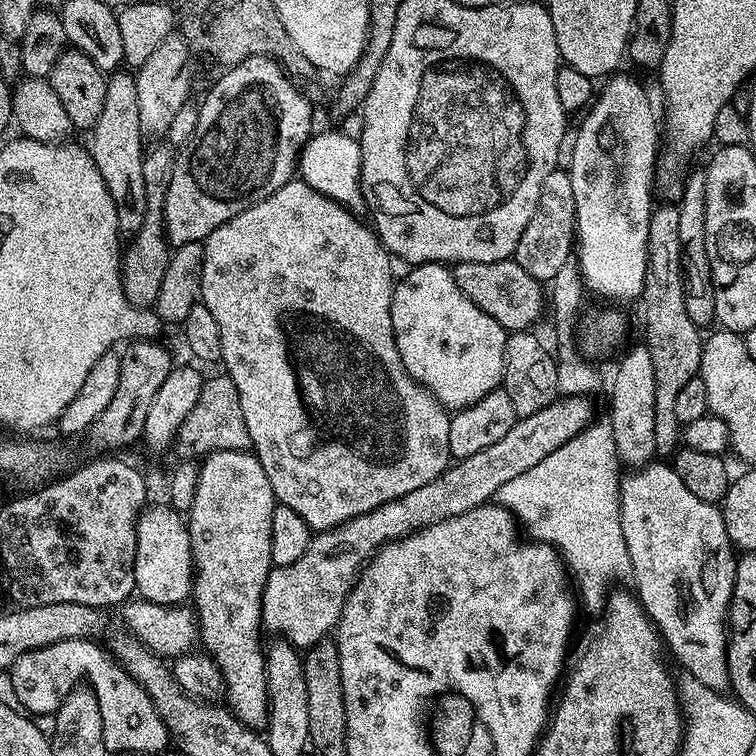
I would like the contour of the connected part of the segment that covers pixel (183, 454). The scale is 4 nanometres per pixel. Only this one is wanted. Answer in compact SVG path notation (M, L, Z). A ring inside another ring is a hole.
M226 374L208 376L202 386L202 394L198 394L198 402L194 402L194 410L186 414L186 422L176 431L174 452L180 458L203 458L209 452L222 450L245 451L250 445L250 434L246 430L246 422L242 418L242 410L238 402L238 389Z

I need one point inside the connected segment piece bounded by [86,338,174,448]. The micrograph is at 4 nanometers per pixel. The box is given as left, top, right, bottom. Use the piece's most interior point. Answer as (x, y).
(144, 364)

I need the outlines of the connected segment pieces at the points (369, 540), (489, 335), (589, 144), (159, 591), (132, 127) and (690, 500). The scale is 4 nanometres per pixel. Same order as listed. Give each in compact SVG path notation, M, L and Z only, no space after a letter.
M561 395L550 402L550 406L538 410L538 414L516 419L510 431L499 442L494 442L494 446L486 446L486 450L478 450L478 454L470 454L470 458L455 461L437 480L339 524L329 532L315 533L310 546L306 546L306 554L302 554L298 562L290 562L290 566L281 568L273 567L269 574L260 607L263 627L277 632L277 637L298 649L313 648L340 623L344 603L356 585L356 577L385 544L489 503L506 482L533 469L551 451L586 430L594 420L594 413L587 402L579 396Z
M417 264L407 269L404 277L395 281L392 289L392 329L402 358L402 366L410 378L427 390L430 395L449 410L459 410L486 398L490 390L501 387L504 378L504 351L509 333L490 314L478 310L454 282L451 267L442 264Z
M613 74L603 81L604 89L602 89L601 92L599 89L599 91L595 93L590 107L583 113L583 116L585 115L584 121L581 122L580 129L578 129L576 132L576 141L574 141L572 144L572 165L567 165L566 171L568 177L570 178L570 182L574 182L574 206L576 207L576 236L574 239L576 245L574 248L574 260L576 264L579 265L580 279L583 281L583 287L587 289L589 293L592 291L594 295L601 296L601 298L604 300L632 300L632 302L636 302L639 301L640 295L642 294L642 286L644 285L644 279L646 278L646 234L650 234L650 214L652 213L652 209L654 207L654 199L652 200L652 192L654 193L654 175L658 166L658 149L661 147L661 144L660 136L658 133L656 133L656 116L658 120L658 112L657 109L656 112L654 109L652 109L652 100L650 97L648 97L647 90L644 89L634 77L620 75L621 74Z
M167 503L154 504L145 507L136 518L134 550L136 592L143 599L155 604L180 606L191 597L194 579L188 526L185 517L168 507Z
M117 70L107 77L106 99L102 115L90 130L90 151L110 198L114 198L118 210L118 226L121 233L134 234L146 218L146 178L142 178L142 162L146 151L146 137L138 118L138 86L131 71Z
M653 462L643 468L637 468L635 470L629 471L626 475L621 479L620 482L620 506L621 506L621 522L622 522L622 531L623 537L626 540L626 547L629 550L630 554L630 566L632 567L632 574L630 577L631 583L636 583L636 588L634 587L635 595L638 597L639 602L642 607L644 607L644 611L647 612L648 616L652 619L653 624L656 625L663 643L666 645L667 651L670 653L672 651L672 656L677 660L679 667L686 671L689 671L690 674L694 676L694 678L698 678L699 682L702 682L702 685L708 686L710 688L715 688L717 690L724 690L729 687L728 682L728 629L726 627L728 622L728 607L732 605L732 591L734 590L734 582L736 581L736 562L737 557L734 555L734 549L732 547L732 543L728 540L728 535L726 534L726 526L724 525L724 514L723 511L717 505L711 504L710 502L702 502L702 498L697 498L694 493L689 490L684 483L682 483L682 478L678 478L678 474L676 473L676 469L669 466L664 462Z

